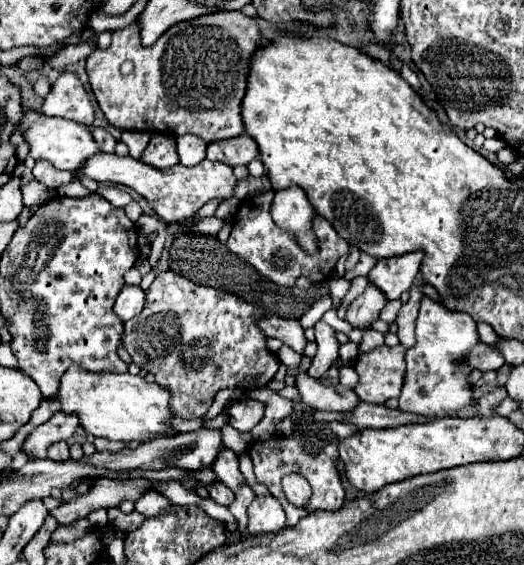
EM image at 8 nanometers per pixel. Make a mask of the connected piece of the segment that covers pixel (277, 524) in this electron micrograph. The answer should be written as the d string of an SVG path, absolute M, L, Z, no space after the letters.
M266 494L256 496L254 502L248 506L248 532L262 534L262 532L280 532L286 526L286 514L280 502Z

